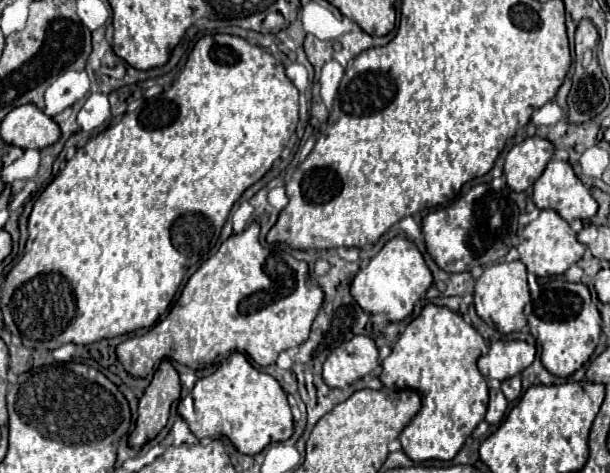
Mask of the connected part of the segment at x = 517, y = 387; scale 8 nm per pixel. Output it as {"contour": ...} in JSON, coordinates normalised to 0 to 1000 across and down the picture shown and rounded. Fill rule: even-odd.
{"contour":[[[846,793],[843,801],[826,801],[826,805],[823,805],[823,814],[820,814],[820,822],[823,822],[823,831],[830,835],[830,844],[833,844],[833,848],[843,848],[843,844],[852,835],[852,827],[856,827],[852,793]]]}

